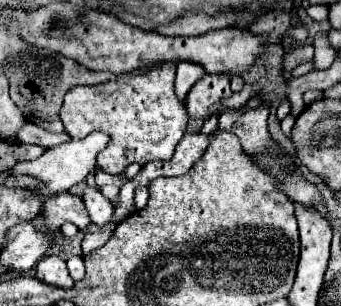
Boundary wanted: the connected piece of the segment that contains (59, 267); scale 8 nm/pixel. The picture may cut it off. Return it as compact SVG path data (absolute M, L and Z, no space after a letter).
M47 256L43 260L39 260L39 264L35 266L37 270L37 278L49 286L57 286L57 288L71 288L75 282L67 272L65 260L57 258L57 256Z

